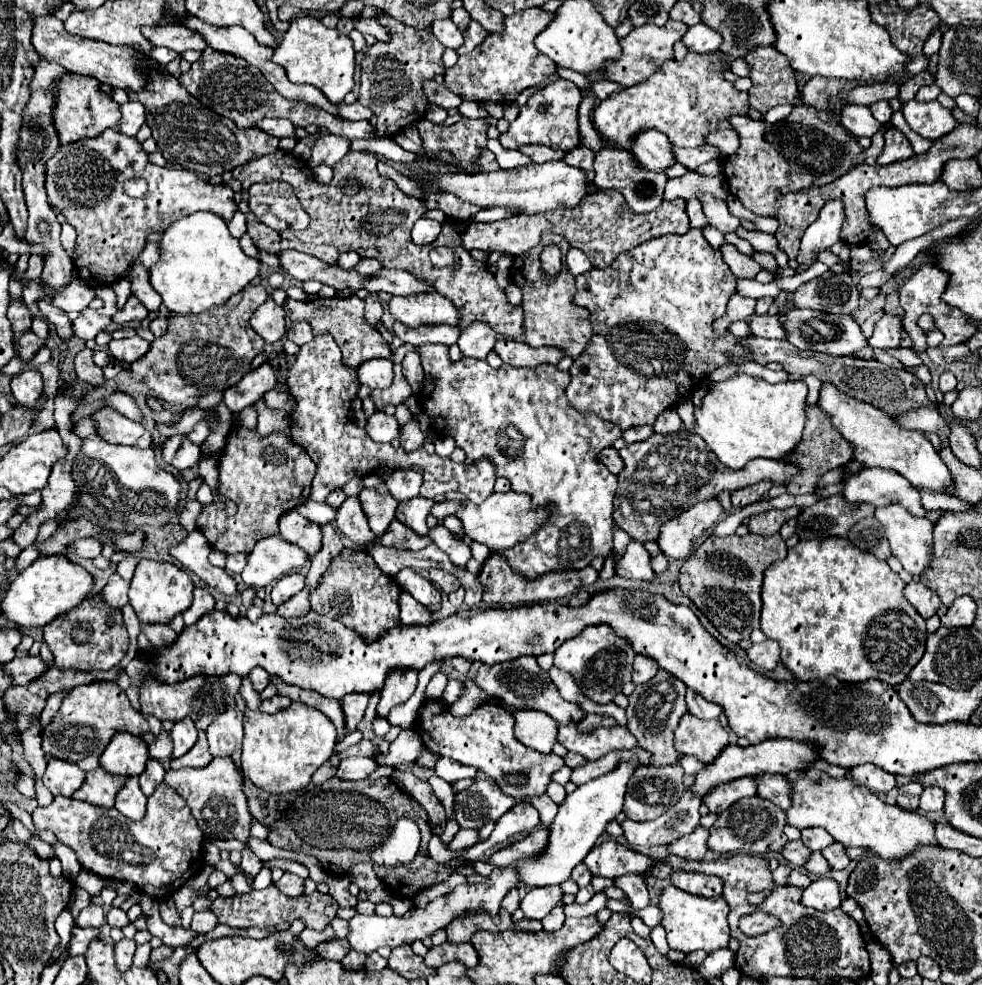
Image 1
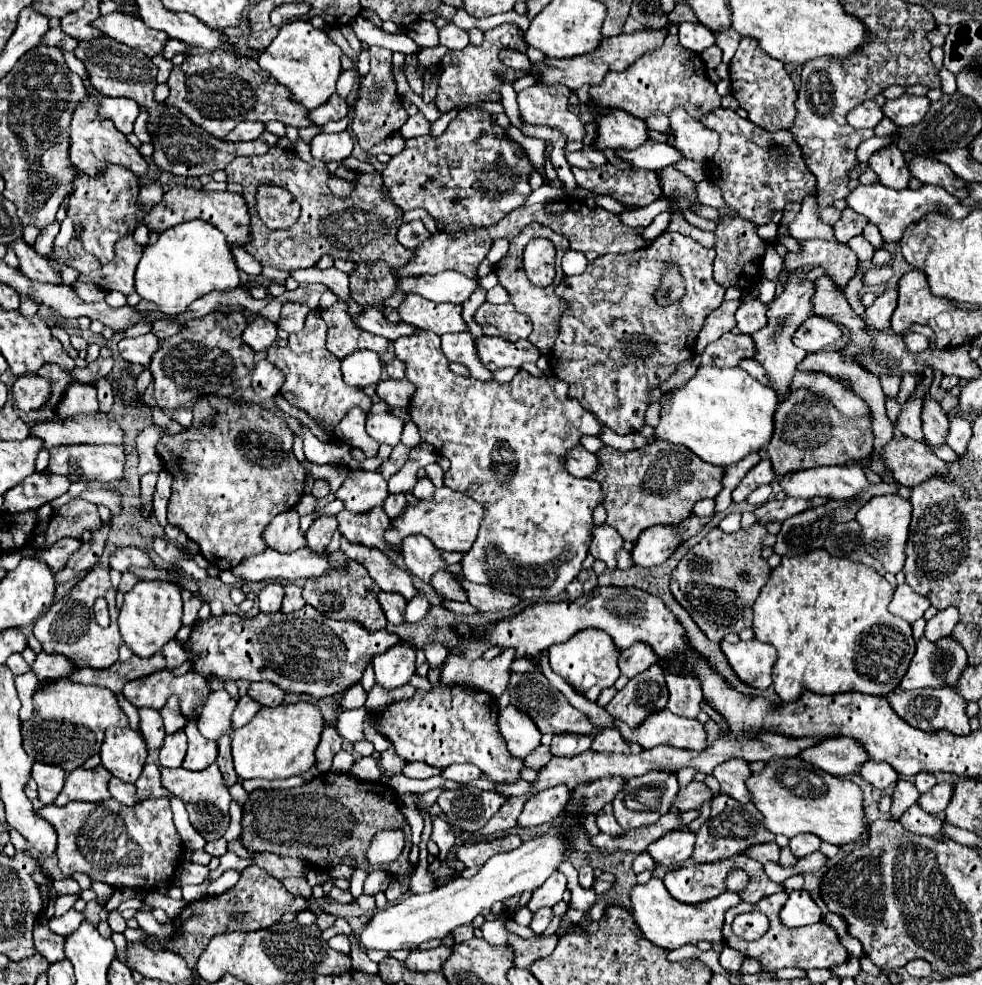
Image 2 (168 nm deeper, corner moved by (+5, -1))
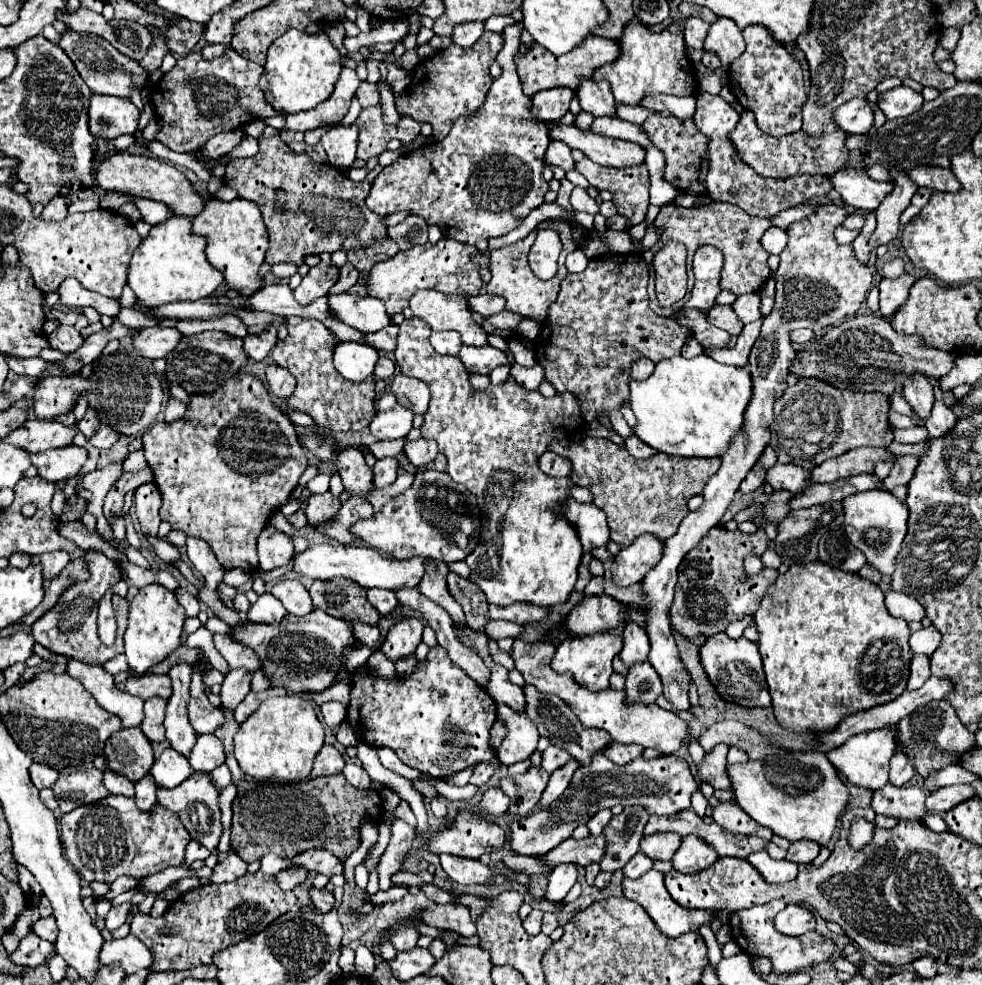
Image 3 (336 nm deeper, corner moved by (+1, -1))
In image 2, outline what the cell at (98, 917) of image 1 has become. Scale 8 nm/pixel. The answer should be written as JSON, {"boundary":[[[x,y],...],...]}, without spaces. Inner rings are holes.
{"boundary":[[[70,909],[62,917],[52,917],[48,921],[48,929],[54,931],[56,935],[68,935],[68,933],[74,933],[82,921],[84,921],[84,913]]]}

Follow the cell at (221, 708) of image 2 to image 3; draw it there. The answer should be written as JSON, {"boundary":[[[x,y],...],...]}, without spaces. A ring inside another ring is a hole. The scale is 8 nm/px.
{"boundary":[[[234,669],[224,677],[220,701],[224,709],[236,709],[250,691],[250,673],[246,669]]]}

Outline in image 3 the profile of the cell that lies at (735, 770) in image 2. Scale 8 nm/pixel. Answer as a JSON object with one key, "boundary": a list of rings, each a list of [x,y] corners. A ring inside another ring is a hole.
{"boundary":[[[718,745],[716,749],[712,749],[712,753],[708,753],[698,767],[698,779],[710,783],[714,789],[732,791],[732,781],[726,771],[728,765],[726,755],[728,755],[728,745]]]}

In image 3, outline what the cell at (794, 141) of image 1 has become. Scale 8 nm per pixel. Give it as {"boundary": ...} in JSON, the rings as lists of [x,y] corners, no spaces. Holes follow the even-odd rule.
{"boundary":[[[700,91],[696,95],[694,123],[696,123],[700,133],[708,135],[710,169],[708,169],[708,177],[706,177],[706,189],[714,201],[728,201],[728,203],[734,203],[740,209],[744,209],[748,215],[774,219],[784,209],[806,203],[814,197],[826,197],[828,195],[828,191],[832,189],[832,183],[828,177],[800,175],[800,177],[788,177],[788,179],[770,179],[770,177],[758,175],[750,165],[746,165],[740,159],[734,143],[728,137],[732,133],[732,129],[736,129],[738,119],[740,119],[738,111],[730,103],[726,103],[720,95],[712,97],[704,91]]]}

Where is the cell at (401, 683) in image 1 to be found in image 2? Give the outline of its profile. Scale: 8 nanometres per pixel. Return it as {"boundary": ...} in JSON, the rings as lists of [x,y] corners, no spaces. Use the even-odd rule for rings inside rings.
{"boundary":[[[400,641],[396,649],[388,649],[388,653],[380,653],[372,659],[376,681],[386,689],[394,689],[408,683],[408,679],[416,671],[414,659],[416,659],[416,645],[410,641]]]}

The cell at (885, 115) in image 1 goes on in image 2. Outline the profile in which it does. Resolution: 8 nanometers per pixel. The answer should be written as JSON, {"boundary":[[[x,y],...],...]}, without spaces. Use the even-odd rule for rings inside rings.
{"boundary":[[[862,101],[856,109],[848,111],[848,123],[856,129],[874,129],[882,117],[882,109],[874,101]]]}

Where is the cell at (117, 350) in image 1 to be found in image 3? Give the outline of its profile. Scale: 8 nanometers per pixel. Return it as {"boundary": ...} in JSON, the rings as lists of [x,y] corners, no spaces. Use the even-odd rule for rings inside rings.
{"boundary":[[[150,327],[138,331],[132,337],[132,345],[142,357],[158,359],[166,357],[176,347],[180,337],[182,335],[174,327]]]}

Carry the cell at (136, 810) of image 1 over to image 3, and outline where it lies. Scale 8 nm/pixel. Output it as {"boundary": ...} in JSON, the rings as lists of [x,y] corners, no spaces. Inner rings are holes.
{"boundary":[[[110,769],[104,771],[104,785],[112,795],[124,795],[124,797],[134,797],[134,783],[126,779],[124,775],[112,773]]]}

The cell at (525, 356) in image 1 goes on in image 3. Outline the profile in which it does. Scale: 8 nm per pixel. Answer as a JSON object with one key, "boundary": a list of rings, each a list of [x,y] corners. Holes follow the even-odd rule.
{"boundary":[[[464,345],[458,357],[460,357],[460,361],[464,361],[468,373],[480,373],[480,375],[488,375],[496,367],[510,363],[508,353],[500,351],[492,345],[482,345],[482,347]]]}

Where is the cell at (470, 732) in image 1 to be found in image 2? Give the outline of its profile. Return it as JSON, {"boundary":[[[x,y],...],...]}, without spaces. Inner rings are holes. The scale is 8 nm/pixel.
{"boundary":[[[444,663],[428,671],[430,691],[416,691],[410,699],[394,701],[378,713],[374,711],[372,721],[376,731],[390,739],[404,761],[422,761],[438,769],[446,769],[452,763],[472,763],[494,783],[518,781],[524,763],[508,755],[496,723],[496,699],[480,689],[440,683],[440,667],[444,667]]]}

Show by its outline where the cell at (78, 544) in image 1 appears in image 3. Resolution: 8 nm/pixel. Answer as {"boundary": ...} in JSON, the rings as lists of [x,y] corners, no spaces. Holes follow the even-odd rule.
{"boundary":[[[64,549],[50,551],[50,553],[40,553],[40,555],[32,557],[32,563],[40,563],[44,567],[44,577],[46,579],[56,577],[66,567],[68,561],[70,561],[70,555]]]}

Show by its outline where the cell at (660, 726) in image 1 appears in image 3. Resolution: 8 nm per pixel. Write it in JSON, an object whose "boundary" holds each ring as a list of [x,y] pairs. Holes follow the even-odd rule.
{"boundary":[[[644,661],[628,671],[624,691],[626,691],[626,705],[634,703],[650,705],[662,695],[662,683],[654,667],[648,661]]]}

